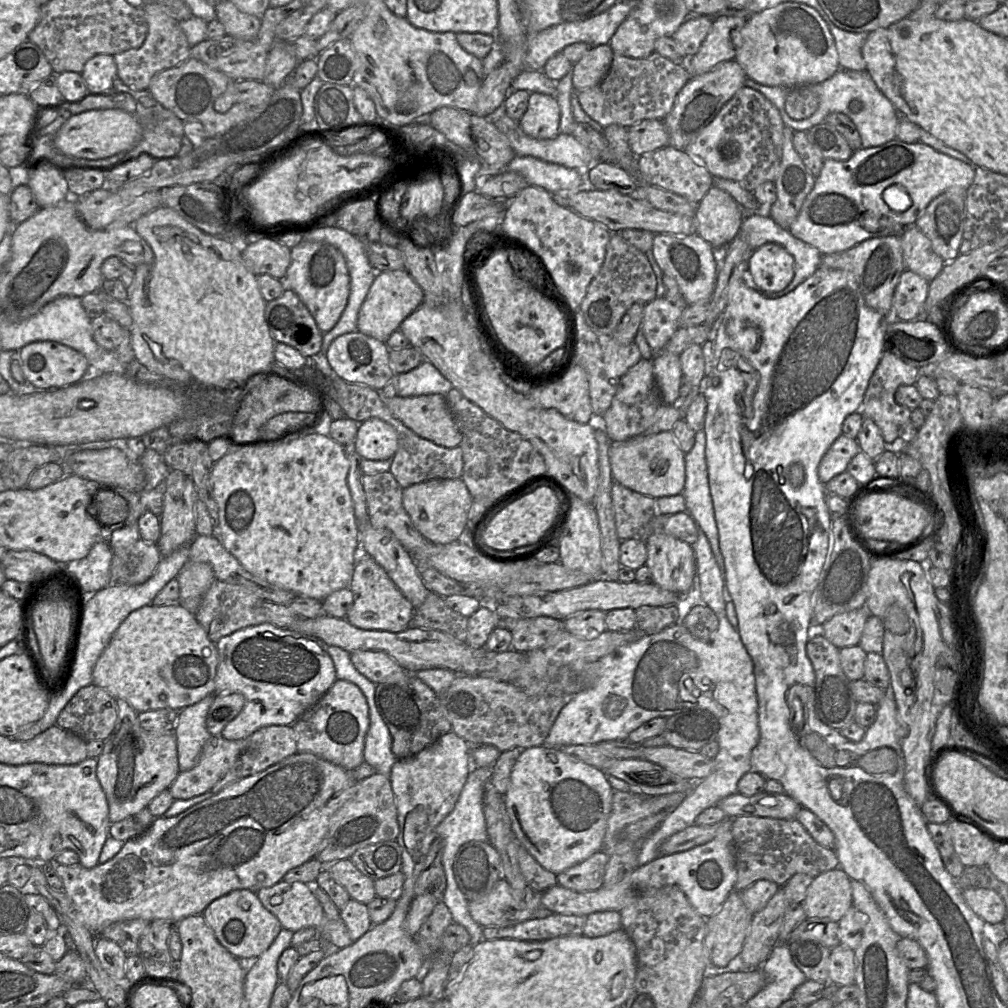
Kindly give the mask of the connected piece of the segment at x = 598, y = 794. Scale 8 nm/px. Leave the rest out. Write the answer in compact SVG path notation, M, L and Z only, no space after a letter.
M537 746L521 751L503 797L515 838L543 868L558 875L601 851L613 792L604 771L557 748Z

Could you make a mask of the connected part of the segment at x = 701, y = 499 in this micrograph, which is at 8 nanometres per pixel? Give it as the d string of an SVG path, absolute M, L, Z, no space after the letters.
M704 430L696 432L694 445L685 454L685 485L682 495L685 499L686 512L696 522L699 530L705 534L725 583L724 559L719 547L718 529L710 495L705 446Z

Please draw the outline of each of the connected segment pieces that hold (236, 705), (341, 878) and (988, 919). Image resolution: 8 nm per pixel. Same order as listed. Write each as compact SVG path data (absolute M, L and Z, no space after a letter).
M239 693L215 694L206 717L206 728L211 736L220 735L224 727L243 709L244 697Z
M350 859L328 864L327 870L352 900L368 905L377 896L374 881L361 873Z
M967 888L962 896L968 907L987 924L1001 924L1006 916L1005 903L994 890L987 888Z

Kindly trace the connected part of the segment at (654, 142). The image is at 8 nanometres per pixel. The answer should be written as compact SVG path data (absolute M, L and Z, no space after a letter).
M660 119L642 120L628 128L628 144L635 156L669 145L669 135Z

